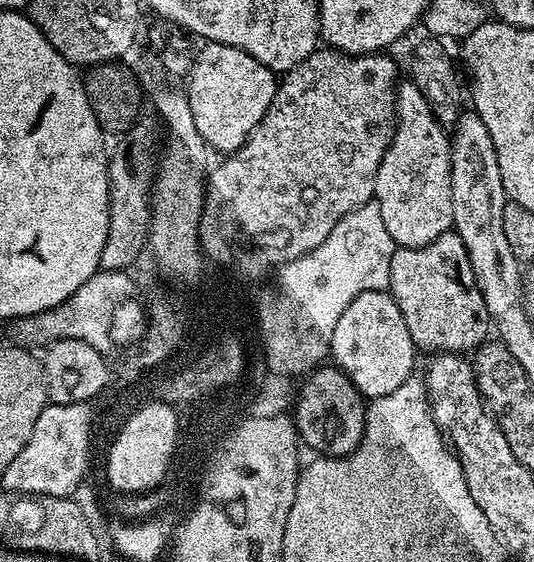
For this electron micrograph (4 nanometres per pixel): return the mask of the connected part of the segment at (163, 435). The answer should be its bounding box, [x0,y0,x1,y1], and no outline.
[107,402,181,491]

